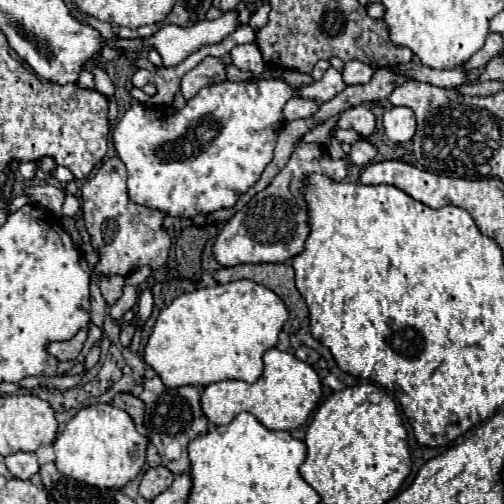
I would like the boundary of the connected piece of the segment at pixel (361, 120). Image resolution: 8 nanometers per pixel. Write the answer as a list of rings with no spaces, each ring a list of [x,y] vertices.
[[[354,106],[354,108],[348,108],[340,114],[338,118],[338,128],[352,128],[356,130],[362,138],[368,138],[374,128],[376,128],[376,118],[370,110],[370,106]]]

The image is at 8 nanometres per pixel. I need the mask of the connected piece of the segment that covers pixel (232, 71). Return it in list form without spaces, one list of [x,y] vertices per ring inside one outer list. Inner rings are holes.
[[[226,64],[226,78],[230,80],[230,82],[246,82],[246,80],[250,80],[252,78],[252,74],[250,72],[242,72],[242,70],[238,70],[234,64]]]

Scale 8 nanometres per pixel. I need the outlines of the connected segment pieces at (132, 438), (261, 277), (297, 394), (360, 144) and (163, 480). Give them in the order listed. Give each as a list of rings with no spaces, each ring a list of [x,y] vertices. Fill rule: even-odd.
[[[92,404],[82,408],[54,440],[54,464],[62,474],[78,482],[96,488],[122,488],[140,474],[148,444],[150,440],[136,430],[128,412],[112,404]]]
[[[238,264],[232,268],[216,270],[214,278],[220,284],[248,278],[276,292],[290,310],[288,326],[292,328],[292,332],[296,332],[300,328],[300,322],[308,316],[306,302],[294,286],[294,268],[288,264]]]
[[[278,348],[266,350],[262,360],[264,372],[254,384],[240,380],[222,380],[204,388],[202,410],[212,424],[230,424],[240,412],[254,414],[270,430],[296,430],[306,424],[322,396],[318,372],[310,364],[298,360],[292,352],[282,352]]]
[[[366,140],[354,142],[352,148],[350,148],[350,154],[348,154],[350,162],[354,162],[358,166],[366,166],[368,162],[372,162],[374,156],[376,156],[376,148],[370,142],[366,142]]]
[[[166,466],[148,468],[140,480],[140,494],[152,502],[160,492],[164,492],[174,480],[174,474]]]

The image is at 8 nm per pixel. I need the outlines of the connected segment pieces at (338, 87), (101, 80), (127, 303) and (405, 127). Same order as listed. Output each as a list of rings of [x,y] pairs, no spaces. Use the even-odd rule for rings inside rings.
[[[330,66],[318,82],[312,82],[308,86],[298,88],[296,94],[300,98],[308,98],[308,100],[314,100],[314,102],[326,102],[326,100],[332,100],[344,88],[346,88],[346,84],[342,80],[342,74],[336,68]]]
[[[92,62],[92,64],[86,64],[86,70],[94,72],[95,90],[98,90],[100,94],[104,94],[107,97],[114,95],[115,88],[105,69]]]
[[[126,286],[124,292],[122,292],[122,296],[120,296],[120,298],[116,300],[116,304],[110,308],[110,316],[112,316],[114,320],[118,320],[126,310],[130,310],[130,308],[136,304],[136,300],[138,300],[136,288],[134,288],[134,286]]]
[[[392,108],[384,114],[384,130],[392,142],[408,142],[416,132],[416,118],[410,108]]]

